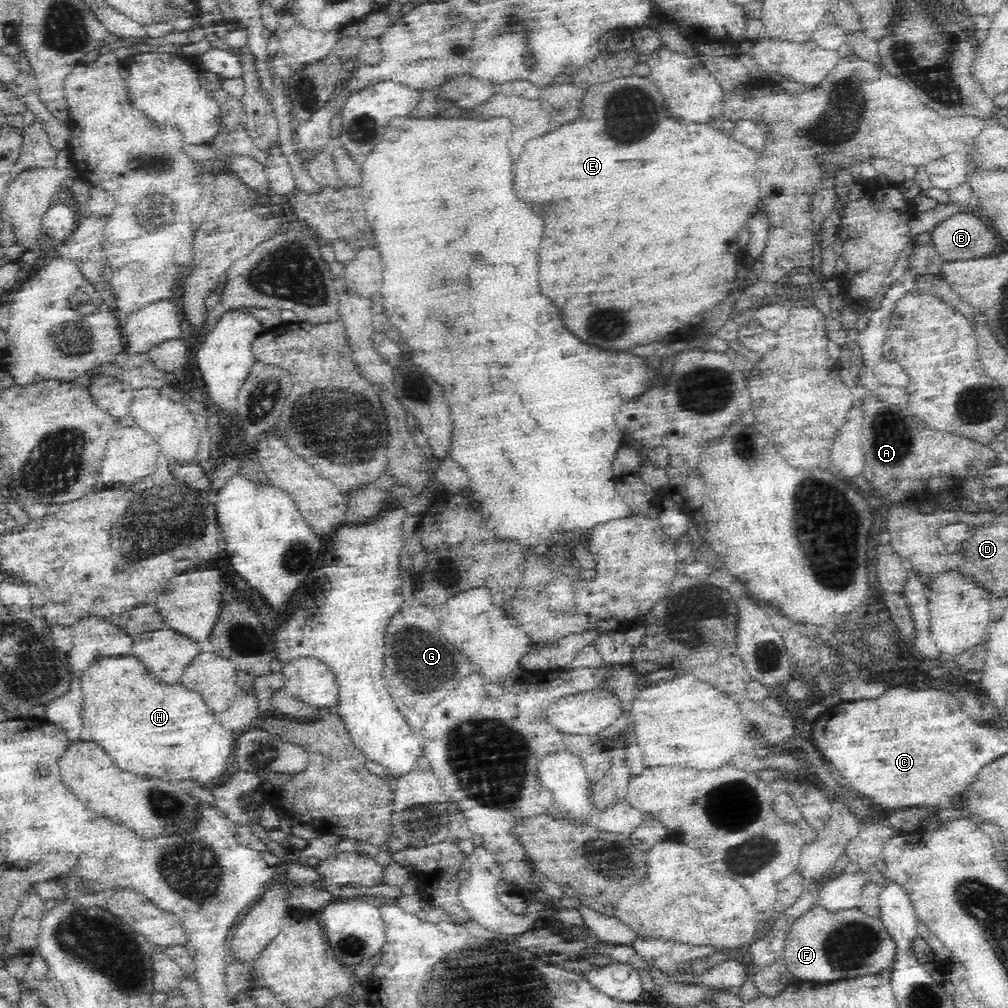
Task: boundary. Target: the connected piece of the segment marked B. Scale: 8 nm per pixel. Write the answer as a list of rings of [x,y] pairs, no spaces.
[[[960,212],[932,231],[931,241],[945,261],[988,256],[996,244],[990,232],[972,212]]]

